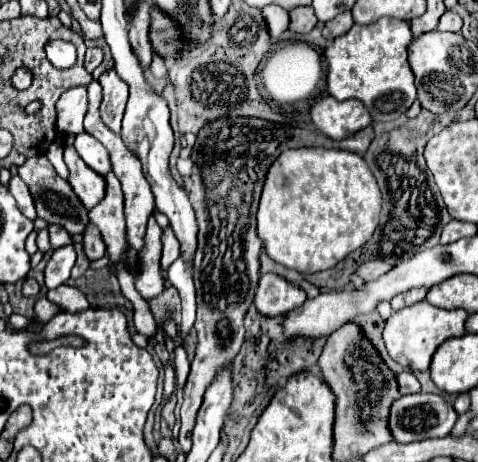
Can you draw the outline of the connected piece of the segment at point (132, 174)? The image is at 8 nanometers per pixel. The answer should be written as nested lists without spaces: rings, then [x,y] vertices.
[[[92,81],[88,85],[88,113],[84,117],[84,129],[86,133],[94,135],[98,141],[102,141],[102,145],[106,145],[106,149],[110,151],[110,157],[112,157],[112,165],[114,165],[114,173],[116,177],[120,179],[122,183],[122,189],[124,189],[124,199],[126,199],[126,227],[128,227],[128,243],[137,252],[141,251],[144,247],[144,233],[146,233],[146,223],[148,223],[148,217],[156,209],[156,203],[154,203],[154,195],[152,195],[152,189],[150,189],[150,183],[148,179],[144,177],[142,173],[142,163],[140,159],[124,145],[122,137],[112,133],[104,121],[100,119],[100,103],[102,103],[102,87],[98,85],[98,81]]]

